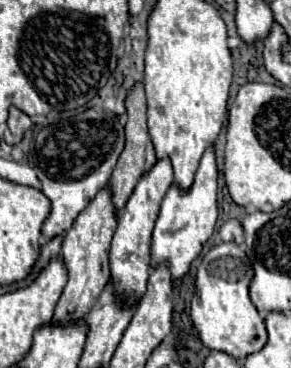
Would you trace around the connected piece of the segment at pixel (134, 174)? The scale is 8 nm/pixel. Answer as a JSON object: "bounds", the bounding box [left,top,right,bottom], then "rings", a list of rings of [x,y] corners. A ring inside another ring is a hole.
{"bounds":[111,82,157,208],"rings":[[[137,82],[127,98],[125,98],[125,108],[127,108],[127,124],[125,124],[125,148],[117,160],[117,166],[113,170],[113,176],[111,176],[111,188],[113,188],[113,204],[115,208],[123,208],[129,194],[133,192],[139,176],[149,170],[149,166],[153,166],[153,162],[157,160],[155,158],[155,146],[151,142],[151,136],[149,136],[149,130],[147,130],[147,118],[145,118],[145,110],[147,110],[147,104],[145,104],[145,88],[141,82]]]}

